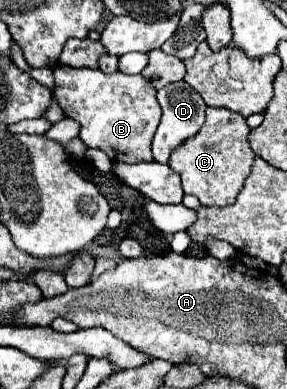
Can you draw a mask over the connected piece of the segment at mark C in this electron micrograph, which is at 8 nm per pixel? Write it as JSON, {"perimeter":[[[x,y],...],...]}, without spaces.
{"perimeter":[[[207,107],[207,121],[201,131],[179,145],[169,161],[169,165],[181,175],[183,191],[199,197],[201,205],[223,207],[233,203],[243,189],[243,183],[251,173],[255,159],[255,153],[247,143],[249,131],[251,129],[247,127],[243,115],[229,109]]]}

